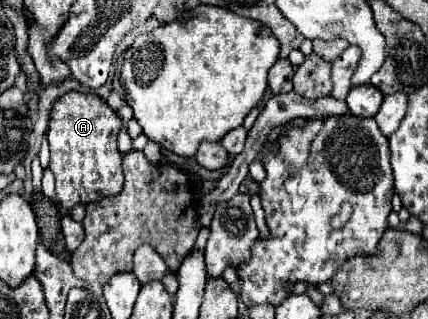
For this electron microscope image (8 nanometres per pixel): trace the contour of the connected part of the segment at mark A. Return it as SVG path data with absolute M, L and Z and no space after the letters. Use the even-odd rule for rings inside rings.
M71 92L55 100L47 128L51 148L49 168L57 178L57 202L71 210L75 204L89 204L105 196L115 196L123 188L121 152L117 150L119 116L95 94Z

